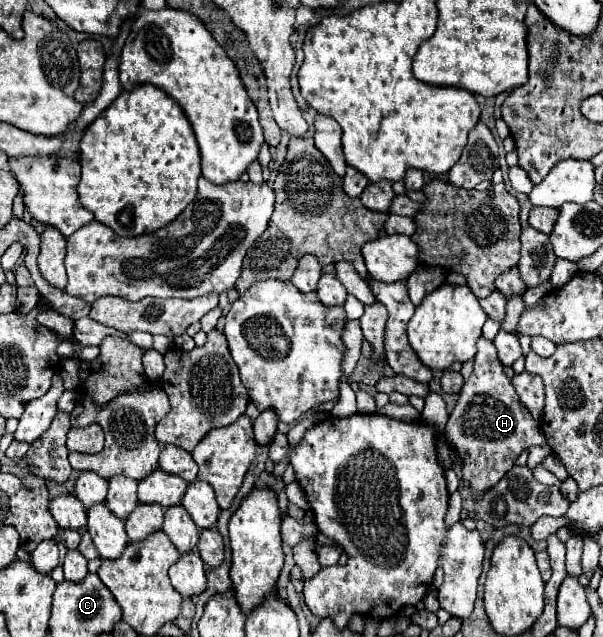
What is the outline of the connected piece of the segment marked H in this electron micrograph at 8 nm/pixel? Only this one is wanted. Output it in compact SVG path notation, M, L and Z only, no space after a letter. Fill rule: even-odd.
M483 337L477 341L473 373L465 381L455 409L449 415L445 435L459 455L463 479L469 481L471 493L475 497L483 495L483 491L497 485L499 479L515 465L517 457L523 451L545 443L539 421L535 421L531 413L525 407L521 407L513 383L503 373L503 365L497 359L493 341L487 341Z

